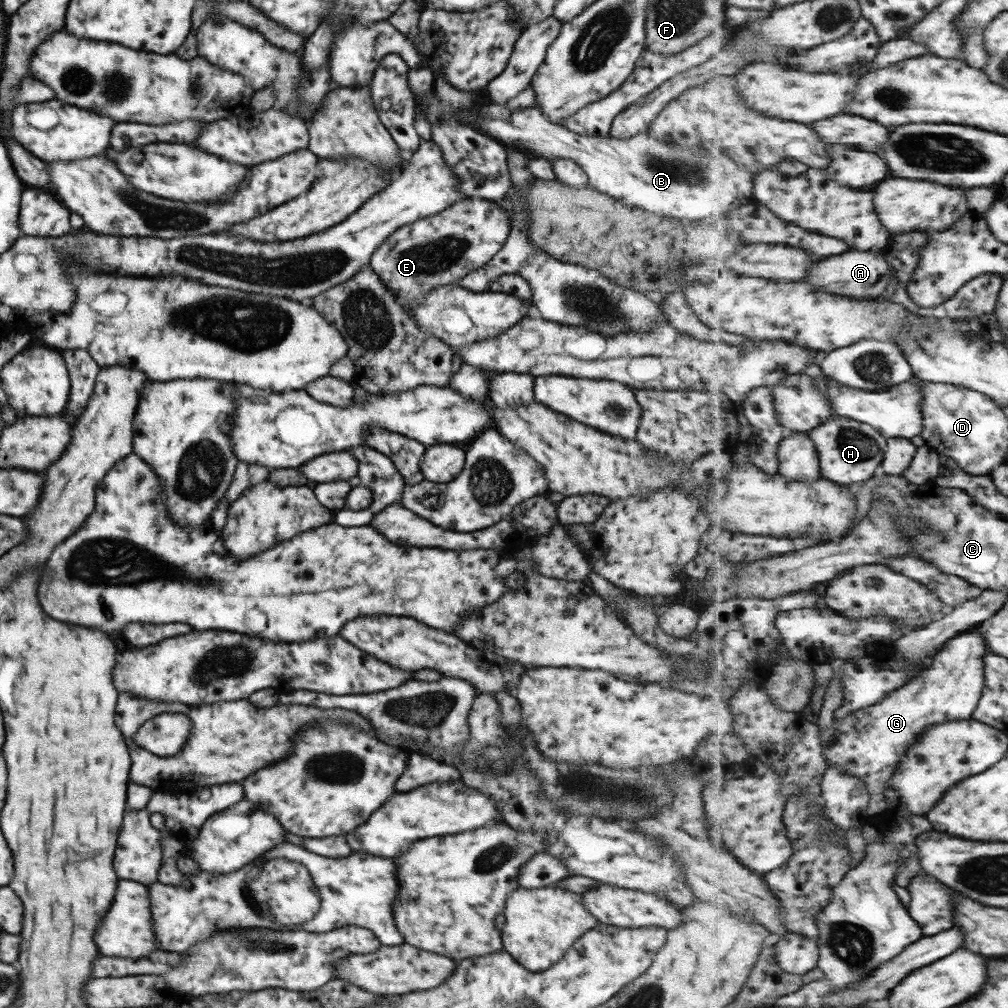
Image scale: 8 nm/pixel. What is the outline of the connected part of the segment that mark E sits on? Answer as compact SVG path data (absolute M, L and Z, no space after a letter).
M465 197L445 207L440 213L415 219L415 222L393 231L374 250L367 266L378 274L391 294L399 295L409 305L415 305L415 301L425 297L435 286L456 283L471 271L482 268L503 247L509 231L509 215L497 205L497 202Z

